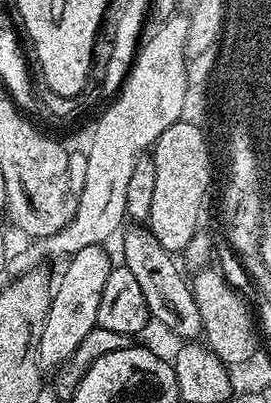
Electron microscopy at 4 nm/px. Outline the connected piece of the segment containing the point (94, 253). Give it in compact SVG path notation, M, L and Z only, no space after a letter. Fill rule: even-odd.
M86 245L86 249L78 249L78 253L71 255L63 264L64 276L61 277L60 284L55 284L52 303L37 343L37 361L44 373L55 372L63 366L82 345L82 339L97 327L96 318L98 305L102 305L102 289L106 289L106 277L110 277L114 266L114 260L104 250L101 245Z

